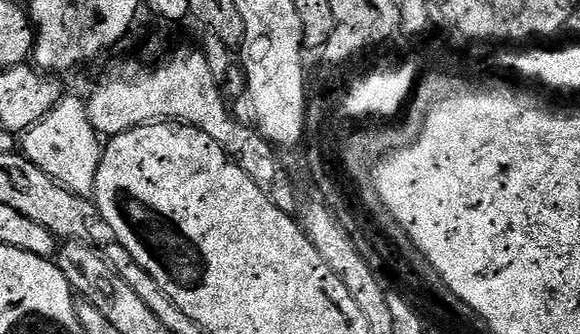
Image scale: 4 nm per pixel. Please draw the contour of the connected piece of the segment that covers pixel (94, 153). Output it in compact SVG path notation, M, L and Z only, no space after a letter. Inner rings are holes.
M72 93L60 99L47 117L25 132L22 153L32 164L68 191L89 198L95 188L103 148L100 137L90 125L87 102Z

